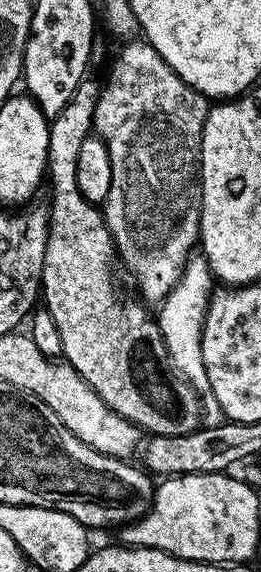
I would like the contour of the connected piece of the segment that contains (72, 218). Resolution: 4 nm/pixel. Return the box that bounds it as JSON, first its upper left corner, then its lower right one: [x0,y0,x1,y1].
[41,37,203,435]

